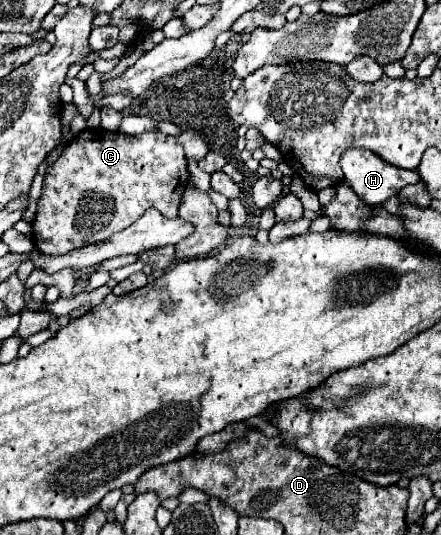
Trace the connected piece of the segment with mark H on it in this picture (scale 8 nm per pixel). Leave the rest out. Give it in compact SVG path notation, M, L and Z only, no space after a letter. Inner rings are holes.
M359 148L345 150L341 154L341 168L343 168L347 184L369 206L383 204L387 198L397 196L399 190L405 188L407 184L417 184L419 182L419 172L417 170L405 170L405 168L397 168L393 164L387 164L377 154L373 154L371 150L359 150Z

